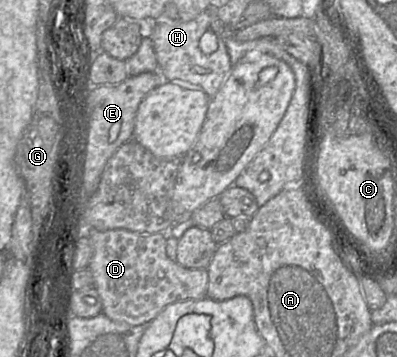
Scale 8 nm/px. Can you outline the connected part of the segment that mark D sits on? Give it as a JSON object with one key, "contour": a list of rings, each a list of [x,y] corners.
{"contour":[[[125,229],[80,230],[79,235],[89,235],[93,256],[88,266],[94,287],[102,301],[102,314],[115,322],[138,326],[152,322],[169,304],[197,300],[206,297],[208,286],[207,269],[188,269],[168,258],[166,254],[166,234],[142,234]]]}

